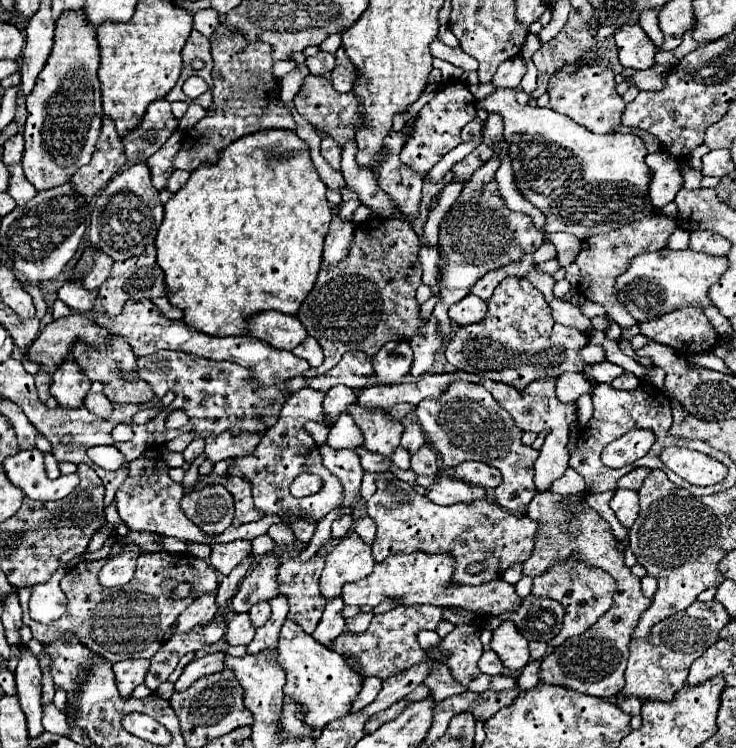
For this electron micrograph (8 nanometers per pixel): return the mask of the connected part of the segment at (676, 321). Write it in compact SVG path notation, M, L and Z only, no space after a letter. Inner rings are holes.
M697 307L671 311L655 321L639 323L639 327L641 333L651 341L669 345L685 355L709 351L719 341L715 329L711 327L703 311ZM703 343L707 343L707 347L701 347Z

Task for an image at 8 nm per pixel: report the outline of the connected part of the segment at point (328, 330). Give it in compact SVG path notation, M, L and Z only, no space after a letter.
M369 217L357 225L347 259L343 259L343 263L339 263L337 267L321 267L315 287L311 289L311 293L307 295L307 299L301 303L297 311L299 321L303 323L307 333L319 341L325 355L319 367L305 371L305 383L309 383L315 375L323 375L331 367L335 367L343 357L343 353L347 351L363 351L371 357L375 355L375 351L379 351L383 343L391 339L409 341L415 333L419 333L421 327L425 327L427 321L421 317L419 303L415 301L415 291L421 285L417 247L419 247L419 239L407 221L389 219L389 217Z

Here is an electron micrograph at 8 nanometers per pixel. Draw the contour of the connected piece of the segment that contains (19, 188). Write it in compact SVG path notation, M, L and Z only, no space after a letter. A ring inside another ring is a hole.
M21 165L9 167L9 171L11 171L11 187L9 187L7 193L17 201L19 207L25 207L25 203L31 201L31 199L35 197L37 189L35 189L27 179L25 179Z

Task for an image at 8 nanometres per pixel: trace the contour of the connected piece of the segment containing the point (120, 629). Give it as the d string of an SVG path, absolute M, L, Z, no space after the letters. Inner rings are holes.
M121 543L113 545L111 553L105 559L83 561L65 573L65 577L61 579L61 589L67 595L67 611L61 619L49 625L37 623L29 617L27 603L29 603L31 589L29 587L19 589L23 623L31 627L31 633L39 643L49 643L51 639L59 639L61 635L73 633L79 637L83 645L87 645L91 651L99 653L101 657L109 659L111 663L117 663L123 659L151 659L159 651L165 631L175 623L181 611L189 607L189 603L195 597L201 597L205 593L215 593L219 587L217 571L205 559L193 557L189 553L179 555L179 553L159 551L159 553L141 553L137 559L137 569L133 579L123 587L107 589L99 583L97 573L101 571L103 563L111 559L111 555L117 555L123 551L121 547L123 547ZM181 581L189 581L195 587L193 595L181 601L169 599L169 591Z

